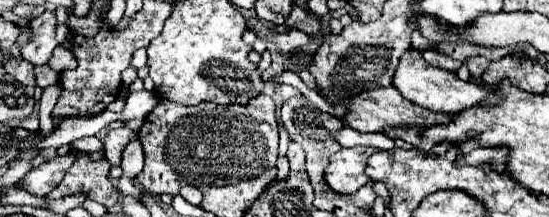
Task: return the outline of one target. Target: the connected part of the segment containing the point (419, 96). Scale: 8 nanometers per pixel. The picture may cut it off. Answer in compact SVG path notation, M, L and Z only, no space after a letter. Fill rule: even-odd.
M414 49L406 51L406 55L402 55L398 71L394 75L394 87L406 99L410 99L410 101L414 101L414 103L418 103L418 105L422 105L422 107L426 107L430 111L442 111L442 113L448 113L448 115L472 109L472 107L480 105L492 93L492 89L486 87L486 85L478 85L478 83L472 83L472 81L460 81L450 71L430 67L422 59L422 53L414 51Z

